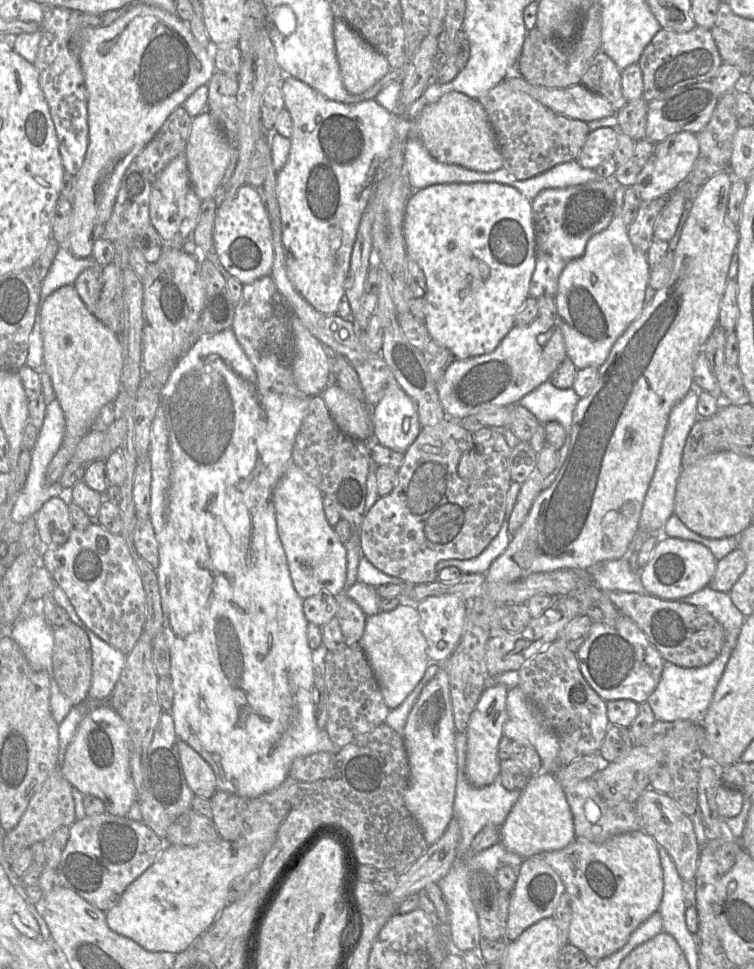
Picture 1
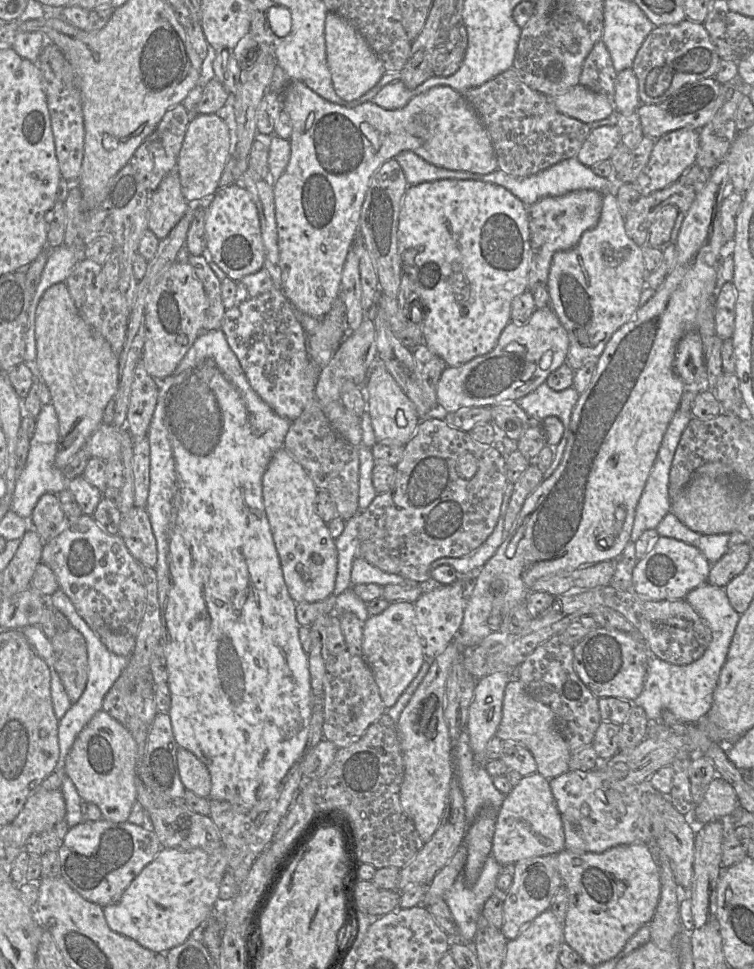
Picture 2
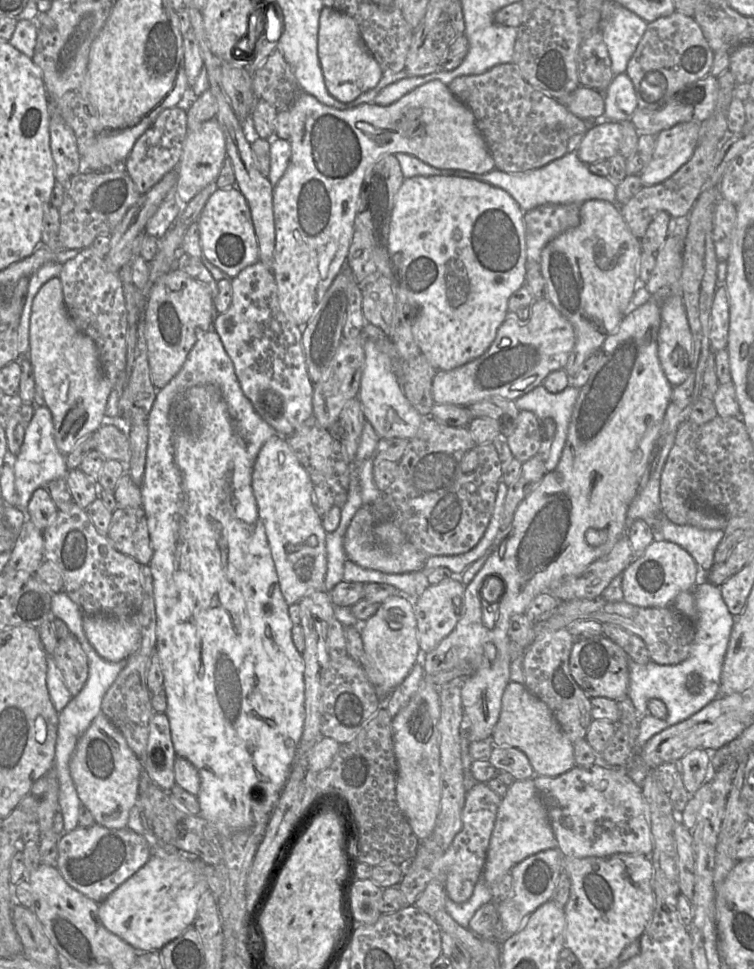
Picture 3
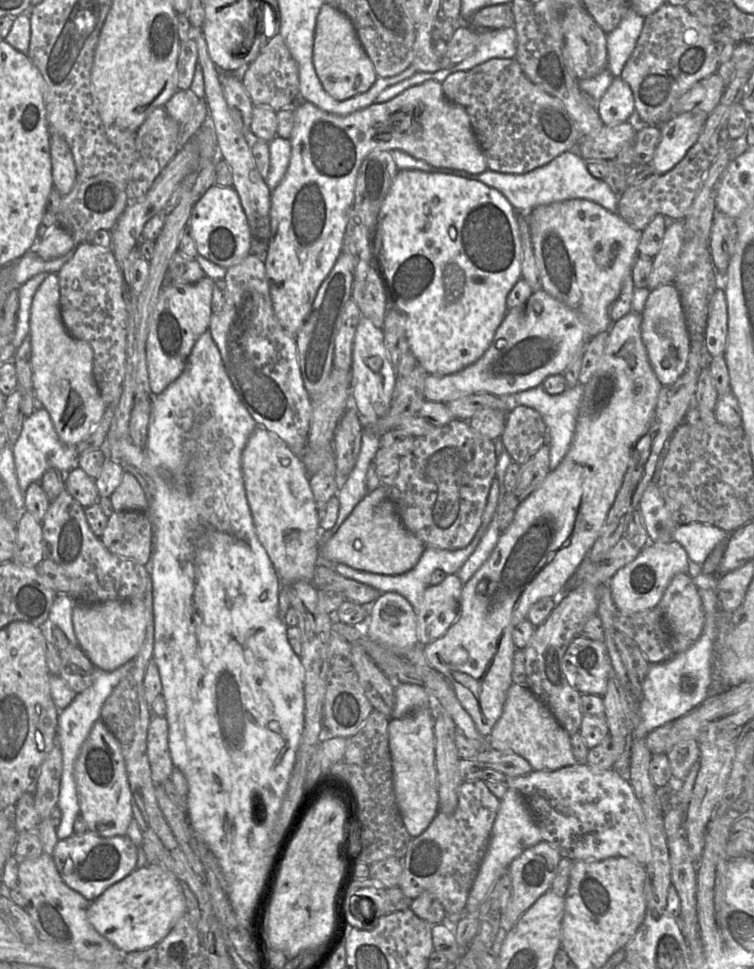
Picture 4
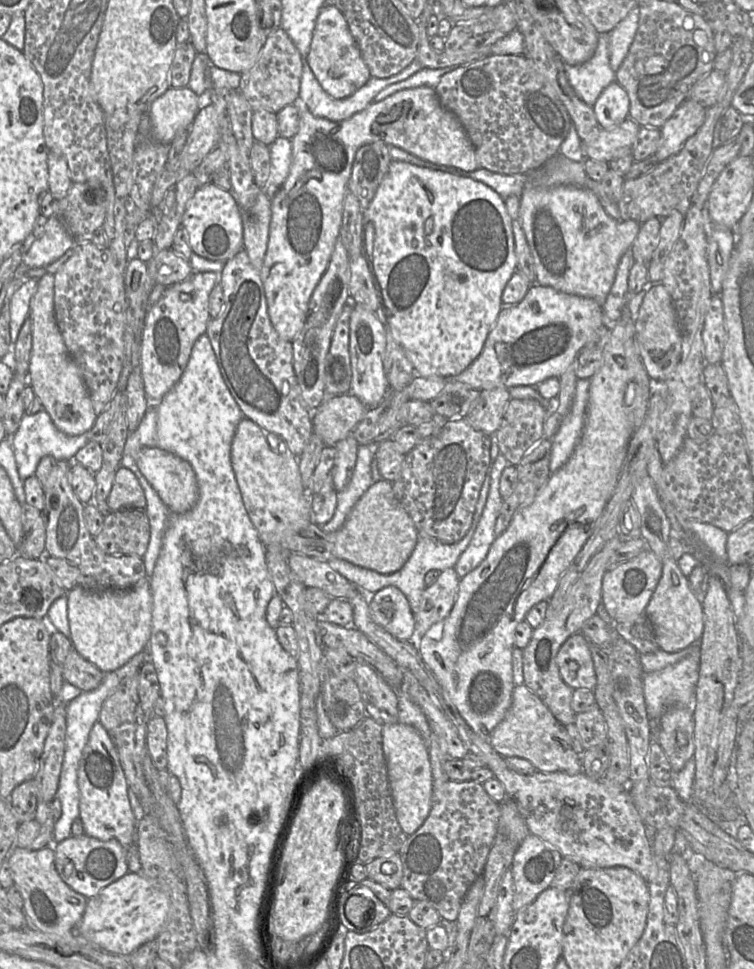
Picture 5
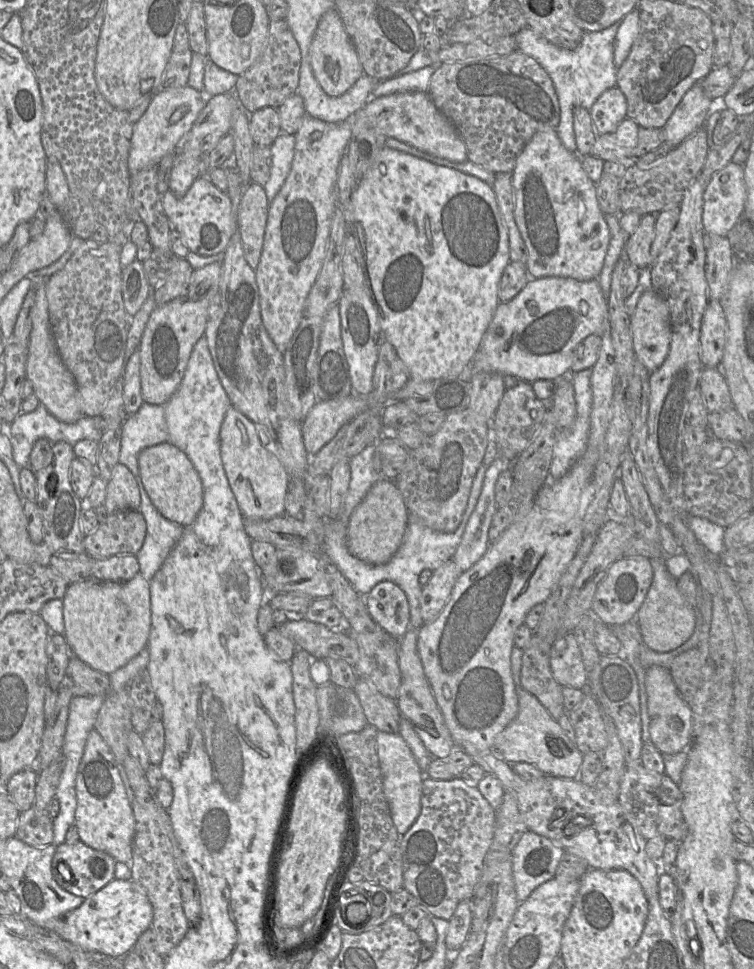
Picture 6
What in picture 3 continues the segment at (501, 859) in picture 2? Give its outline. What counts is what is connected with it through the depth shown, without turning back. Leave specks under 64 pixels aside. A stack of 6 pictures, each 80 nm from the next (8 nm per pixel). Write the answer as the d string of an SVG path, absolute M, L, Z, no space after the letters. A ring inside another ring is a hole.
M533 778L517 780L501 797L492 831L482 879L495 890L497 882L524 859L548 849L556 849L557 839L552 830L546 807Z

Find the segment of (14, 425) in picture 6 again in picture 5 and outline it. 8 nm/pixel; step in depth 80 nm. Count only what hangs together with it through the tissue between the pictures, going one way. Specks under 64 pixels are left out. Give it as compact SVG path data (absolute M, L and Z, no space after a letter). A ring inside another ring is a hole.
M45 409L34 414L25 413L17 431L8 436L10 437L10 443L13 448L18 474L22 481L35 475L37 465L44 456L52 456L57 461L66 460L72 462L75 454L89 442L87 432L74 436L61 432L54 425Z

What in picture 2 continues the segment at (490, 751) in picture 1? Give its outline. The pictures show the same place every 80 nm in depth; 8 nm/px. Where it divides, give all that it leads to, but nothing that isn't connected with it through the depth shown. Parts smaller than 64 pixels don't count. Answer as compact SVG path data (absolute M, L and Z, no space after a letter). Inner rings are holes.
M507 671L495 672L477 681L469 707L467 730L470 747L479 764L487 762L484 751L501 722L504 694L509 681Z

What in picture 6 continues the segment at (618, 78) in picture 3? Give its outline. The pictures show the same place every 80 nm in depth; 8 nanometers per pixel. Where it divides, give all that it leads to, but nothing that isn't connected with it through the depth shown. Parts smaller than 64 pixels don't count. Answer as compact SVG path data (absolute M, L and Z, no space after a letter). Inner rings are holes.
M614 86L602 93L589 109L596 134L613 132L627 118L627 101L622 91Z

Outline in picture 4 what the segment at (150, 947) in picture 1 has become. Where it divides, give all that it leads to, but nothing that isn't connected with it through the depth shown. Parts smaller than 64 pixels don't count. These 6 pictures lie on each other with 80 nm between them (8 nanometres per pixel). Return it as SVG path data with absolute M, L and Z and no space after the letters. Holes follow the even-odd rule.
M147 864L136 868L91 902L88 920L100 935L130 953L156 946L186 912L186 900L176 875L160 865Z

